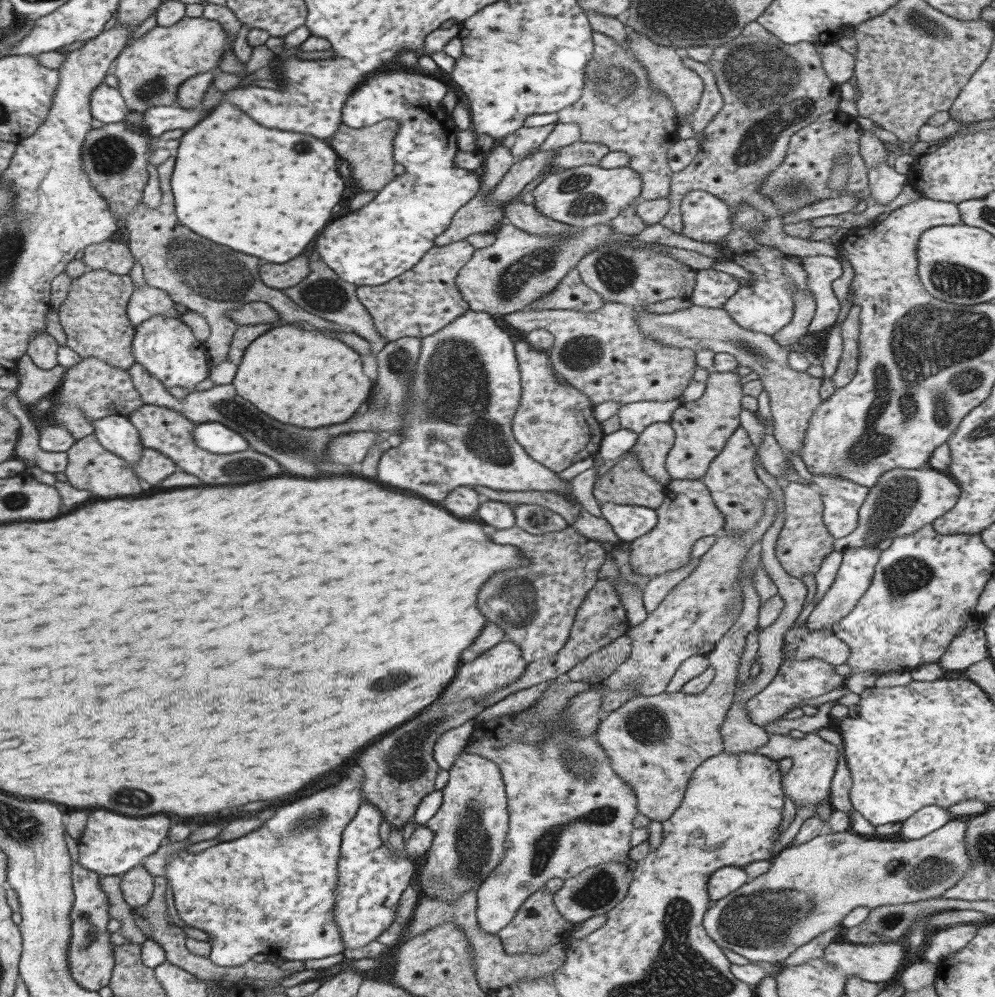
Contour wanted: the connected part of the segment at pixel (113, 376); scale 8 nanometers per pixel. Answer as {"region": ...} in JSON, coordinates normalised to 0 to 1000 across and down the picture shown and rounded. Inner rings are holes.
{"region":[[[93,358],[80,359],[75,367],[67,369],[60,385],[57,389],[58,397],[55,400],[55,406],[49,411],[47,417],[55,427],[67,431],[75,442],[94,434],[91,426],[93,421],[99,421],[110,415],[126,418],[132,412],[146,406],[142,403],[138,391],[134,389],[128,371],[114,369],[108,363]]]}

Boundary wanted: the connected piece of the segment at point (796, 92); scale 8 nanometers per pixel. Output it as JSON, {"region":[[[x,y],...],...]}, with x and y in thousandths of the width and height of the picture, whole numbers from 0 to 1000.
{"region":[[[769,42],[743,44],[737,48],[727,43],[716,50],[709,64],[719,75],[727,106],[708,128],[709,139],[702,145],[696,160],[686,171],[674,175],[670,195],[672,211],[661,224],[678,235],[684,235],[684,199],[690,193],[707,191],[728,202],[735,215],[741,211],[741,205],[753,205],[763,211],[769,217],[769,224],[765,229],[753,230],[761,245],[777,247],[793,257],[840,258],[842,246],[833,245],[830,241],[813,243],[791,237],[779,205],[763,193],[765,182],[785,164],[796,134],[815,124],[821,116],[841,109],[843,92],[829,75],[820,46],[813,43],[813,72],[811,68],[805,68],[807,64],[799,58],[791,58],[785,48],[779,49]]]}

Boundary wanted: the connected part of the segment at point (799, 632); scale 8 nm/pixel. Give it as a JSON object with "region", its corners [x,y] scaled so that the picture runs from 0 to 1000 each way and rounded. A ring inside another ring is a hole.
{"region":[[[805,624],[801,630],[788,634],[787,643],[784,653],[789,654],[793,662],[823,660],[831,666],[844,667],[853,659],[853,648],[832,630],[814,632]]]}

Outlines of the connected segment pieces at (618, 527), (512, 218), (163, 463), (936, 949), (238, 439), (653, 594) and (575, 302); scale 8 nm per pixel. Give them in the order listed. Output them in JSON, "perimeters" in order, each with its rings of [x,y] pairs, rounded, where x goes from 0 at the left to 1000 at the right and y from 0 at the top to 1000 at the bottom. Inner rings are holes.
{"perimeters":[[[[603,506],[604,520],[616,531],[624,544],[634,545],[642,538],[649,537],[660,527],[656,511],[643,507]]],[[[519,197],[504,208],[511,223],[530,234],[546,237],[560,236],[562,238],[572,232],[572,226],[548,218],[540,212],[537,205],[528,205]]],[[[144,449],[140,460],[136,462],[136,465],[132,465],[132,468],[145,487],[161,485],[164,479],[176,473],[176,465],[168,457],[152,449]]],[[[971,926],[976,927],[976,929],[966,929],[960,928],[958,931],[952,931],[952,933],[946,933],[946,935],[942,935],[942,937],[938,937],[936,941],[934,941],[934,947],[932,947],[932,951],[930,951],[930,955],[927,957],[928,963],[934,966],[936,969],[941,971],[941,968],[944,966],[945,963],[948,961],[952,961],[954,957],[958,957],[958,955],[962,955],[962,953],[966,953],[968,949],[970,949],[970,945],[974,945],[982,932],[984,927],[982,926]]],[[[218,423],[196,424],[194,442],[202,450],[220,455],[242,453],[250,449],[246,439]]],[[[693,561],[687,569],[654,579],[644,593],[645,607],[648,609],[649,614],[655,614],[666,602],[666,599],[701,568],[701,564],[701,561]]],[[[575,269],[552,295],[534,306],[539,310],[592,313],[602,310],[606,304],[604,296],[590,288],[583,281],[580,270]]]]}

